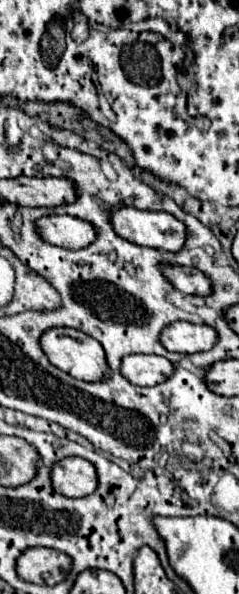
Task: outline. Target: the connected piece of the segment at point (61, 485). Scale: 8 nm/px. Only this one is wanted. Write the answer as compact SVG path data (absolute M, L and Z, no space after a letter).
M65 457L51 471L53 489L65 497L87 497L97 489L95 465L83 457Z

